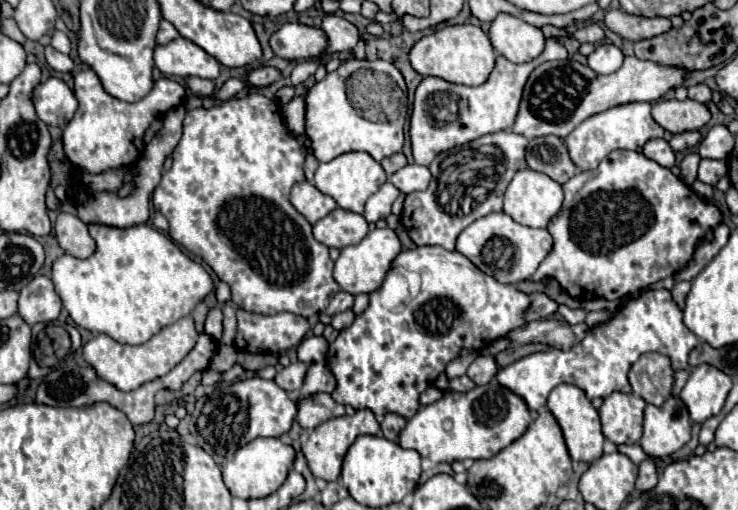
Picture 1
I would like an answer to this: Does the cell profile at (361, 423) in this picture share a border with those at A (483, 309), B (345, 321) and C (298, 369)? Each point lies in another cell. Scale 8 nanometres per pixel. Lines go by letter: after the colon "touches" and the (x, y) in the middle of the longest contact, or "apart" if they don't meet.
A: touches (371, 410)
B: apart
C: apart

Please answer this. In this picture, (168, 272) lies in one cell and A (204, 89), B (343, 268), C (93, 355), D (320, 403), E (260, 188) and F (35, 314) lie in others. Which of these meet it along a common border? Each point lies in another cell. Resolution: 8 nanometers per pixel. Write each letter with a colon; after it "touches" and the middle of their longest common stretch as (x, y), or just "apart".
A: apart
B: apart
C: touches (146, 340)
D: apart
E: touches (172, 240)
F: touches (56, 292)

